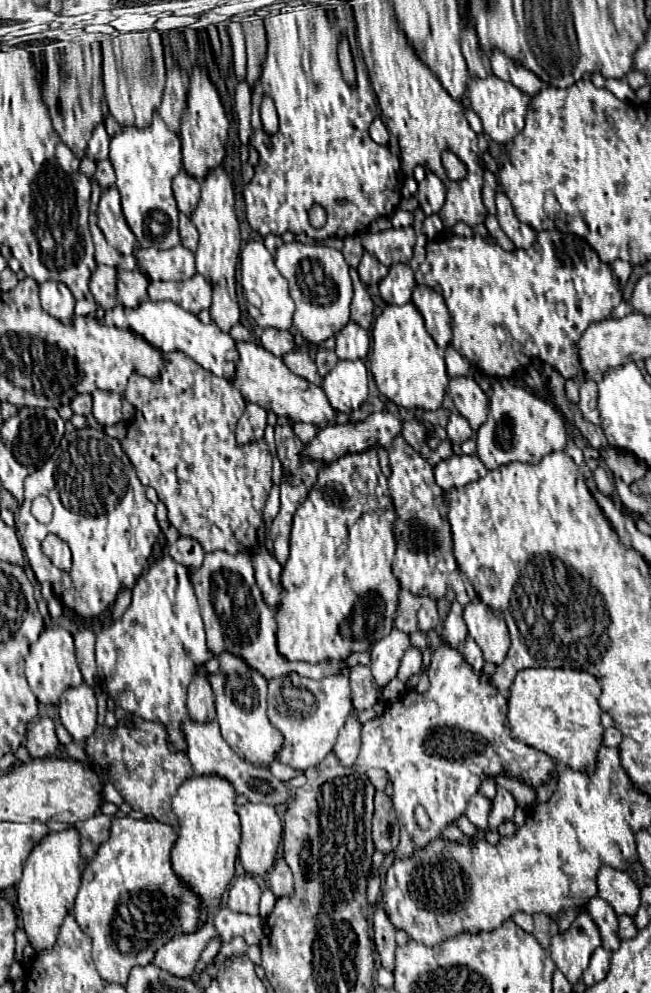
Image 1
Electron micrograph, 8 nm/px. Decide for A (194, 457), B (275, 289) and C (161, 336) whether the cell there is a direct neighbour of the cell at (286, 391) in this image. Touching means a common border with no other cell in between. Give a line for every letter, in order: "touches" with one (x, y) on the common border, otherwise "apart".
A: touches (239, 391)
B: apart
C: touches (237, 361)

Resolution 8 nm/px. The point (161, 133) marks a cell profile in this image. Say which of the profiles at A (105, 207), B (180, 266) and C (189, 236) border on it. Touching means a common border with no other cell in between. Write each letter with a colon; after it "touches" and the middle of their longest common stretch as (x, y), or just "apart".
A: touches (124, 216)
B: touches (157, 248)
C: touches (178, 229)

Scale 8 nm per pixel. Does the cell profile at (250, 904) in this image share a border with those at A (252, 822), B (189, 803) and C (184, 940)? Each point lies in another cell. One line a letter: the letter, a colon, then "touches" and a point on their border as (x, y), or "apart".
A: touches (250, 874)
B: touches (231, 881)
C: apart

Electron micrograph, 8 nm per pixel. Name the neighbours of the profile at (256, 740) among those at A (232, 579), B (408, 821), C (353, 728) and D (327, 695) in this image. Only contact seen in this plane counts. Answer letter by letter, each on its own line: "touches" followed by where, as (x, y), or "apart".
A: touches (246, 662)
B: apart
C: apart
D: touches (271, 722)

